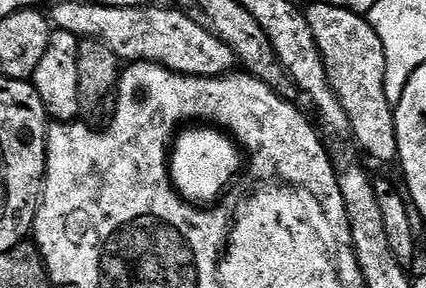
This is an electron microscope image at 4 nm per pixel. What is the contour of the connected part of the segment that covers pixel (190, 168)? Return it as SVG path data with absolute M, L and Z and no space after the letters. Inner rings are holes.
M198 126L195 132L183 131L175 139L170 154L170 181L184 199L199 206L210 206L234 180L244 156L225 131L213 126ZM214 200L214 201L213 201Z

